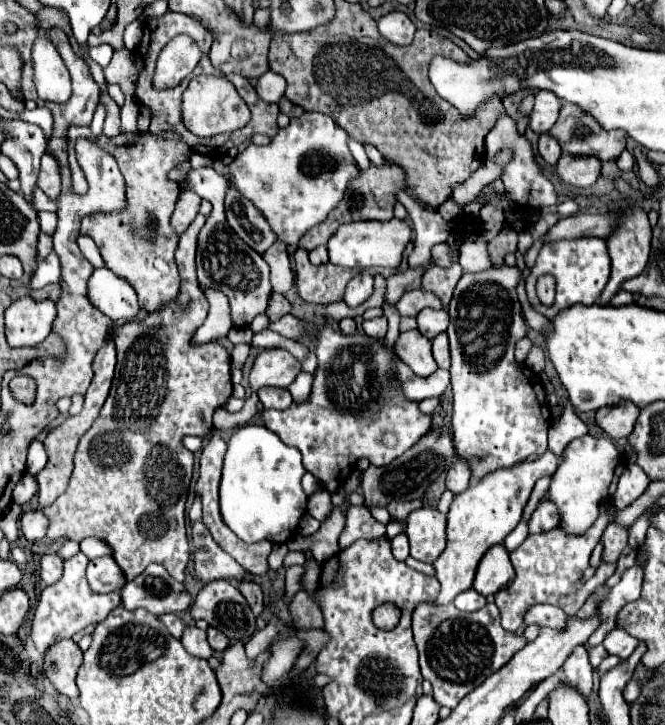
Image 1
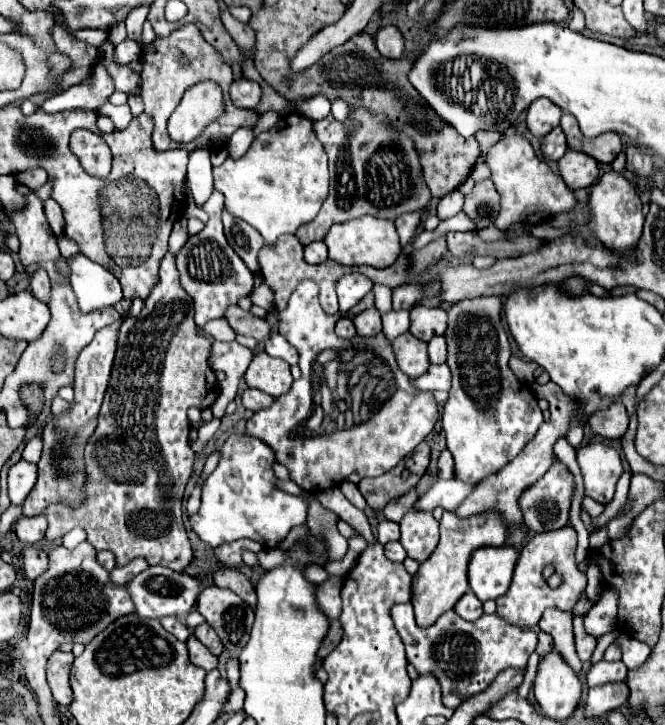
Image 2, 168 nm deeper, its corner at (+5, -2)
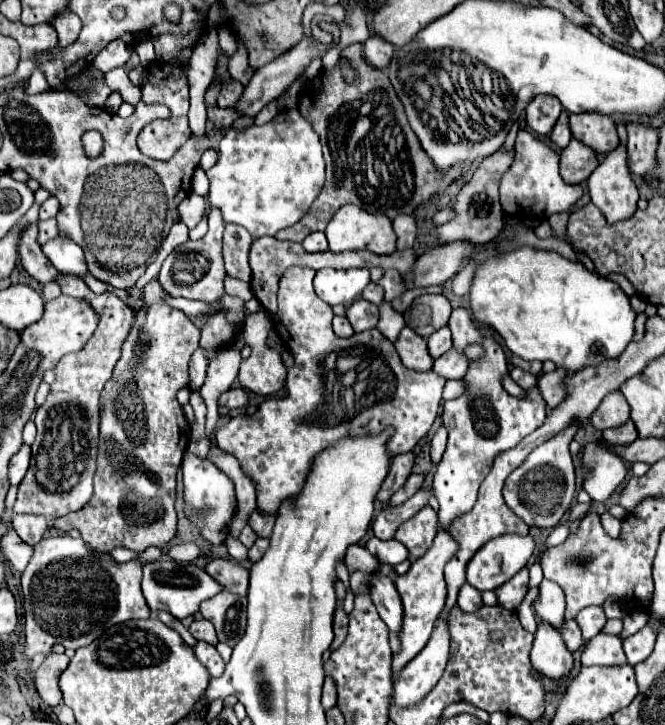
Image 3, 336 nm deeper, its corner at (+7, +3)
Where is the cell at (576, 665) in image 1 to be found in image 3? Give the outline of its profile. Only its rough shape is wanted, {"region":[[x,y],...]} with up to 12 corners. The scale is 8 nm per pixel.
{"region":[[550,580],[538,586],[534,612],[562,628],[566,602],[562,588]]}

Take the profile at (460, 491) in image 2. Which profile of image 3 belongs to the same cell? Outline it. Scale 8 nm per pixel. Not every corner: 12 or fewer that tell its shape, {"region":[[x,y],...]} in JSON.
{"region":[[420,490],[400,506],[384,508],[372,522],[380,540],[394,538],[402,522],[428,504],[432,490]]}

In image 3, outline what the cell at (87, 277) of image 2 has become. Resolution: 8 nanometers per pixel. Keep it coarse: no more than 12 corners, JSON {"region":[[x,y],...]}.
{"region":[[70,238],[42,244],[48,262],[62,274],[88,272],[82,248]]}

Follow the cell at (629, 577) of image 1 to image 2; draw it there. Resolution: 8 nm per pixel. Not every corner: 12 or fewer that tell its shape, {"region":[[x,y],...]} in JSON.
{"region":[[604,589],[584,629],[598,639],[614,629],[618,595]]}

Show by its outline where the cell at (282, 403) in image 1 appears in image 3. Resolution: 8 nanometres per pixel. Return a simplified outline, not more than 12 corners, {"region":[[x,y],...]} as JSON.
{"region":[[230,388],[218,398],[218,406],[242,408],[248,394],[242,388]]}

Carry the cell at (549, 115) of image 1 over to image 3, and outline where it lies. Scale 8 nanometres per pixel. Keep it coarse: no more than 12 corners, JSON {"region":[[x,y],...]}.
{"region":[[554,96],[526,106],[528,126],[546,136],[562,112]]}

